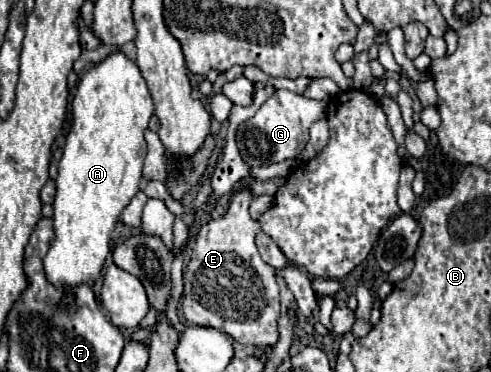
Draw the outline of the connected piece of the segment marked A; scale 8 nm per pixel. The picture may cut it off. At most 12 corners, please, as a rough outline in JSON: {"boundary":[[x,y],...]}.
{"boundary":[[117,49],[81,77],[47,279],[95,281],[139,191],[153,97]]}

